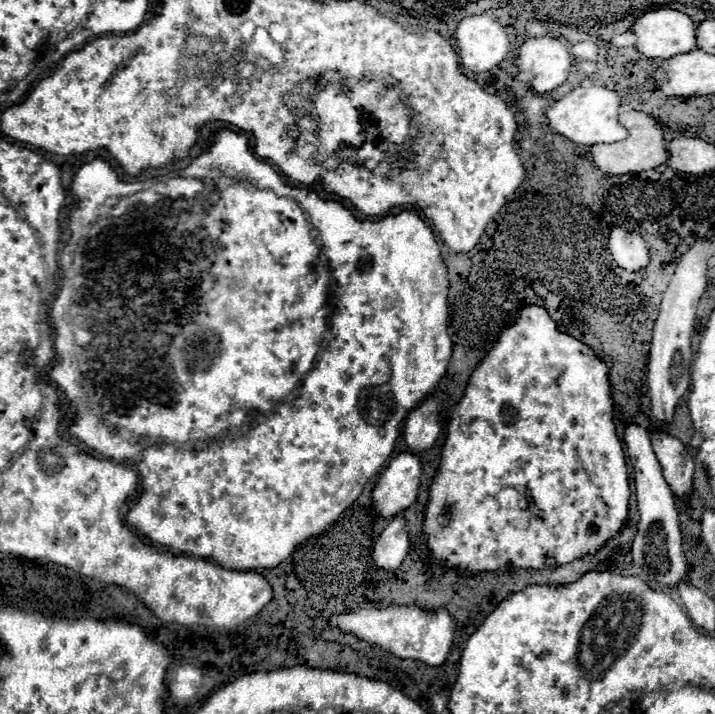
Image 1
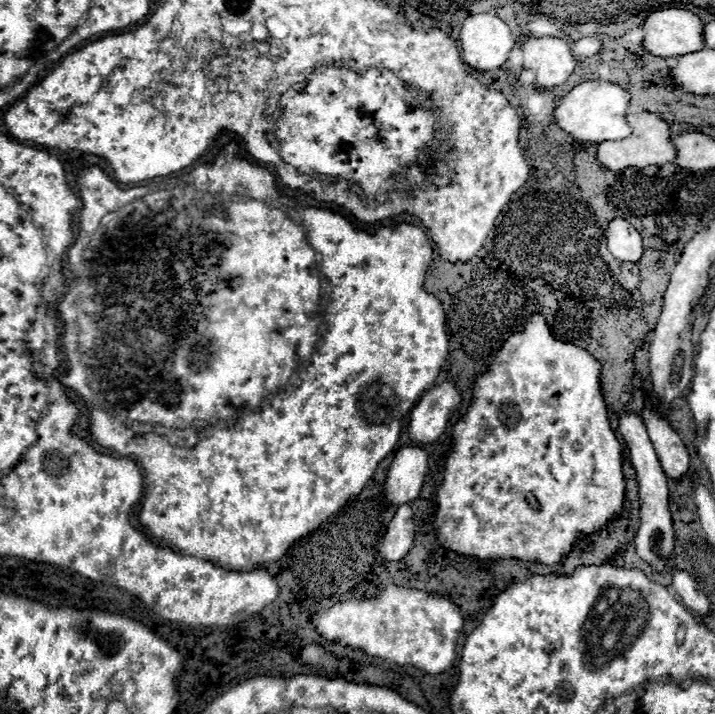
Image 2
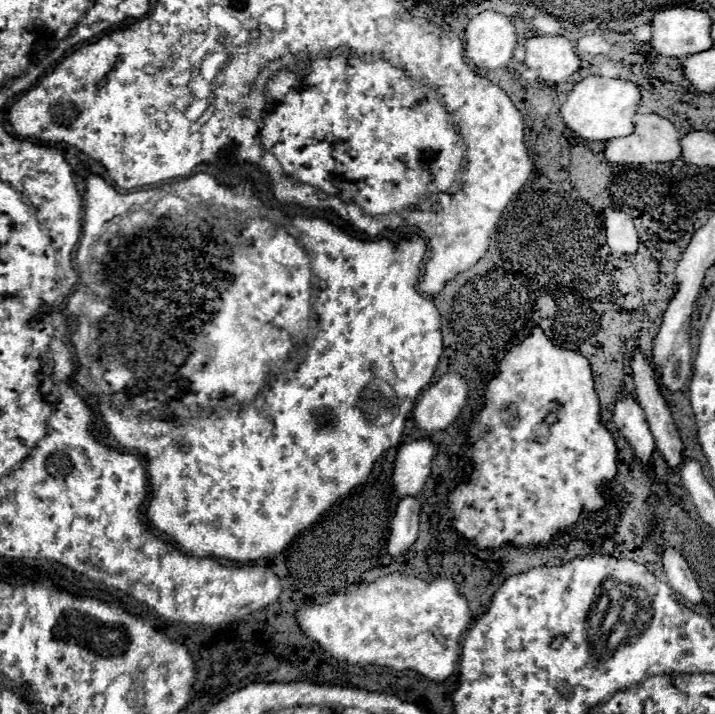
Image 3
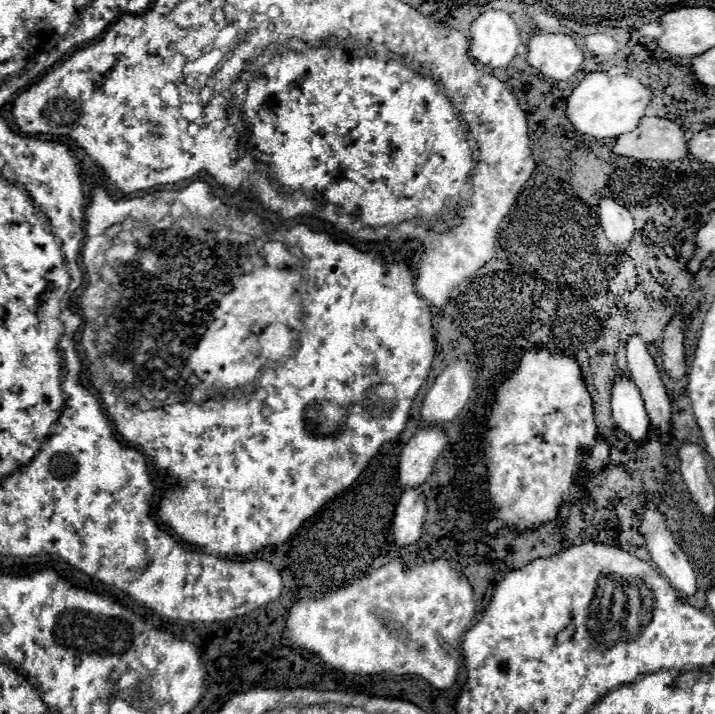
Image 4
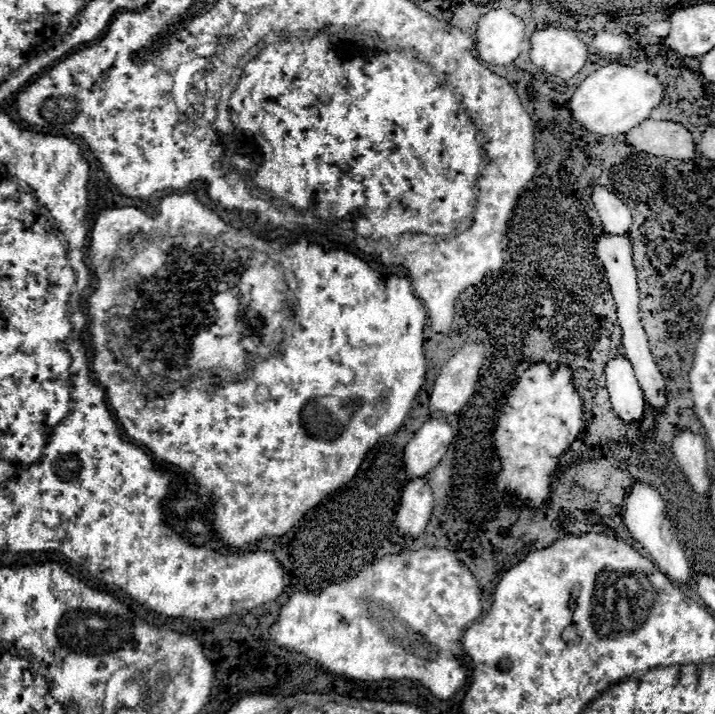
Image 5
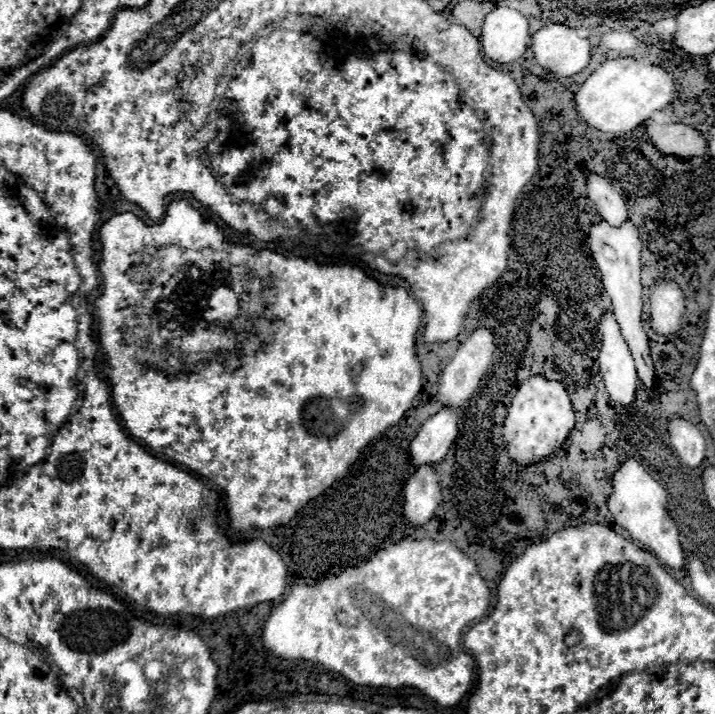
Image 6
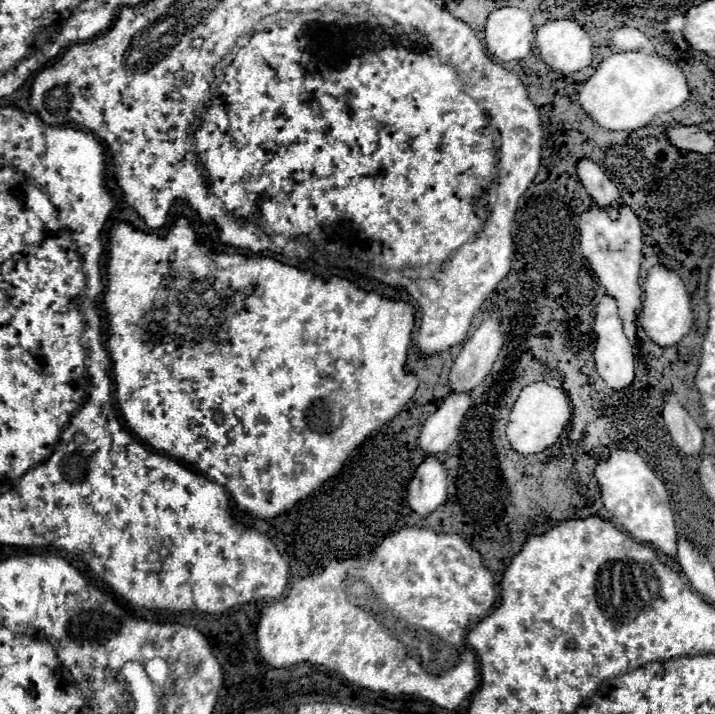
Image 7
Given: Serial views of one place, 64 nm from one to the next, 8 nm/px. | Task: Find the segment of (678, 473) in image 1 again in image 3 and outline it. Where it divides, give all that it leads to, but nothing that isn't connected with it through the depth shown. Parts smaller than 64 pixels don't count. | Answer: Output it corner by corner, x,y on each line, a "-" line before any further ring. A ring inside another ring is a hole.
636,350
632,358
632,370
634,370
638,402
644,410
646,422
650,426
650,434
654,436
656,450
662,454
662,458
670,468
680,468
684,462
684,444
674,426
668,404
660,394
660,388
654,378
654,370
650,368
646,356
640,350

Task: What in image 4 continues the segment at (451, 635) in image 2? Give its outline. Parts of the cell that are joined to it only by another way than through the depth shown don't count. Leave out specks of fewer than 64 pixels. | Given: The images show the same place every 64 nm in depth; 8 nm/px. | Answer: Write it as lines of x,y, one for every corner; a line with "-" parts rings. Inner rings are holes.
446,560
410,568
388,562
358,584
338,588
322,600
298,600
290,608
286,634
292,644
318,654
330,668
352,674
418,674
434,688
446,690
456,682
460,642
474,616
472,586

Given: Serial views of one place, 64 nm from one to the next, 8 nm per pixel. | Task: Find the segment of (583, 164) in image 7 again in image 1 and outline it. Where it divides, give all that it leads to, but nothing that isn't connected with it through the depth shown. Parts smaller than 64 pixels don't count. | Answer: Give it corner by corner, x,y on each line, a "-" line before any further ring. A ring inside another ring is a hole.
622,226
612,228
608,248
614,262
628,272
640,272
650,264
646,242
636,232
630,232

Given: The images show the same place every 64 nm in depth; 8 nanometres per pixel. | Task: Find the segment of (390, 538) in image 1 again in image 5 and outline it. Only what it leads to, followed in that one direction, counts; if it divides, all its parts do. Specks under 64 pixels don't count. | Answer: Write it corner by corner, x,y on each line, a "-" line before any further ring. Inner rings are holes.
412,480
404,486
396,512
396,528
402,538
418,538
432,516
432,490
426,480

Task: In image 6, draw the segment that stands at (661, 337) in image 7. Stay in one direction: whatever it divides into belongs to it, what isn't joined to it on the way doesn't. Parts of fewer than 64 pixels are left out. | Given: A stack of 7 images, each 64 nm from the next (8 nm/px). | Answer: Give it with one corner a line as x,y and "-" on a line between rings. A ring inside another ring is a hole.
660,282
650,296
652,328
660,334
674,334
680,330
684,312
684,292
676,282

